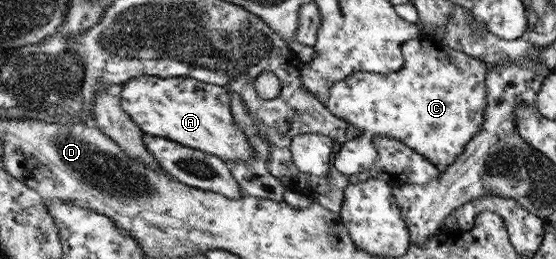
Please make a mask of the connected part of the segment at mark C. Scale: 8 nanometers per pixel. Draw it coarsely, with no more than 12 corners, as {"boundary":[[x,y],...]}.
{"boundary":[[425,34],[325,104],[448,167],[484,128],[489,65]]}

